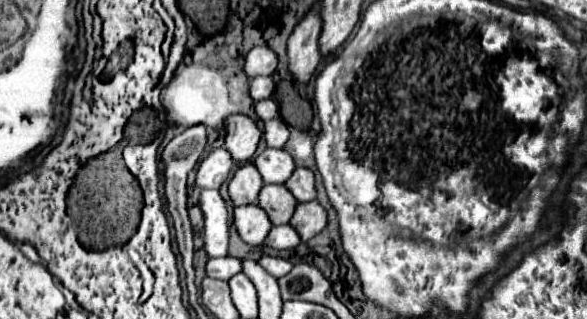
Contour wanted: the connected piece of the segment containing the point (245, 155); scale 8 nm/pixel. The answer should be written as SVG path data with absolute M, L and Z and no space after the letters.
M230 115L226 119L224 147L230 151L234 161L248 161L260 141L258 125L246 115Z

